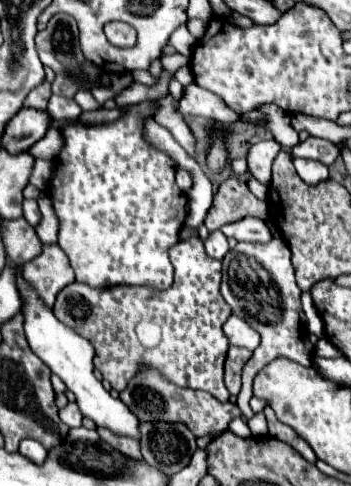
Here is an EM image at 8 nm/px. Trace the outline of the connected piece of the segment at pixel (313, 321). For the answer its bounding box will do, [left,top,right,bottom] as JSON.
[303,293,325,337]

